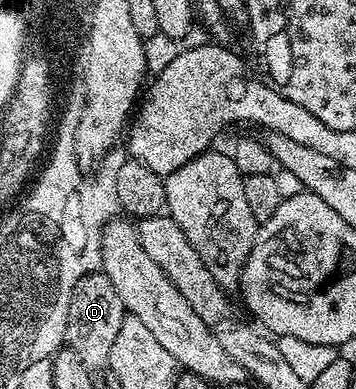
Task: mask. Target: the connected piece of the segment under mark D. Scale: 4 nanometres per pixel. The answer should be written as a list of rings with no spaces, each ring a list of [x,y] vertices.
[[[102,271],[84,273],[71,288],[67,312],[66,348],[77,351],[77,356],[81,358],[81,363],[85,363],[87,369],[94,371],[104,368],[110,362],[113,339],[117,339],[117,331],[121,329],[124,316],[123,301],[117,295],[106,273]]]

